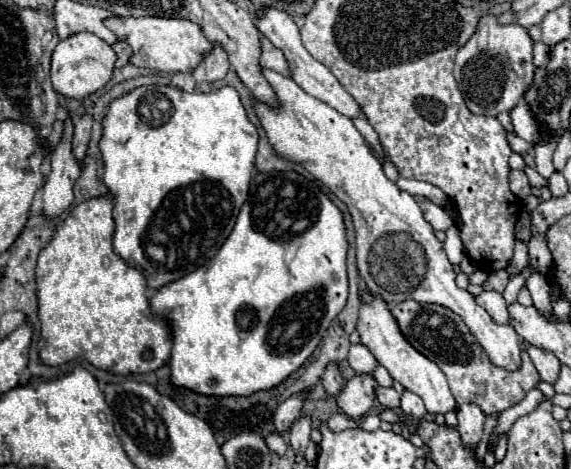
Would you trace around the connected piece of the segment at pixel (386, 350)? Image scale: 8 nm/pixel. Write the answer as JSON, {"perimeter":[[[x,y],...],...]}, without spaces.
{"perimeter":[[[373,296],[371,304],[361,306],[357,332],[361,334],[361,344],[367,346],[375,354],[379,364],[385,366],[397,382],[401,382],[407,390],[415,392],[425,402],[425,408],[429,414],[447,414],[457,408],[457,402],[447,386],[445,374],[437,368],[435,362],[431,362],[423,354],[419,354],[413,346],[409,346],[409,342],[403,338],[395,318],[391,316],[387,304],[379,296]]]}

